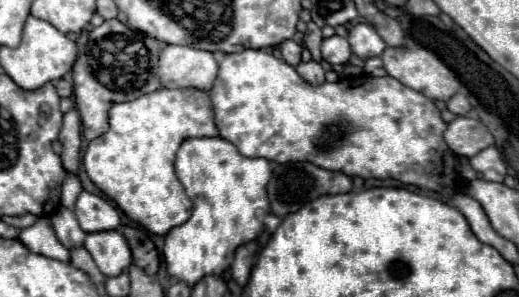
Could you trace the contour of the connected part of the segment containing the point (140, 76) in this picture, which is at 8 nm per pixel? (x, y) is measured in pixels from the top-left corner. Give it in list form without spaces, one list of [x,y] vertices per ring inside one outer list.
[[[104,20],[102,26],[90,32],[90,40],[86,52],[78,56],[72,72],[74,72],[74,102],[80,112],[84,124],[84,138],[94,140],[102,136],[108,124],[108,110],[116,102],[136,100],[144,94],[156,92],[162,88],[158,76],[160,62],[160,42],[152,36],[130,30],[120,20]]]

